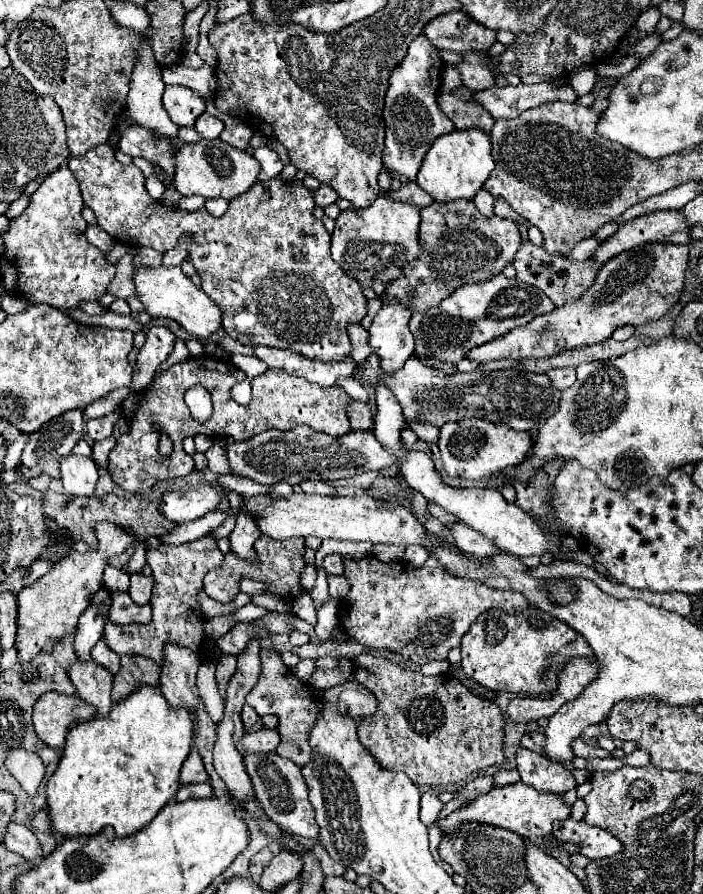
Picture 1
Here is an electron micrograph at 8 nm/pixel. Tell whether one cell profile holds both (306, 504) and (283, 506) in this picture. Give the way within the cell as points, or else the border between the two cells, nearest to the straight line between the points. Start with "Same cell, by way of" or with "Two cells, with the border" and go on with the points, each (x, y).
Same cell, by way of (294, 501)

